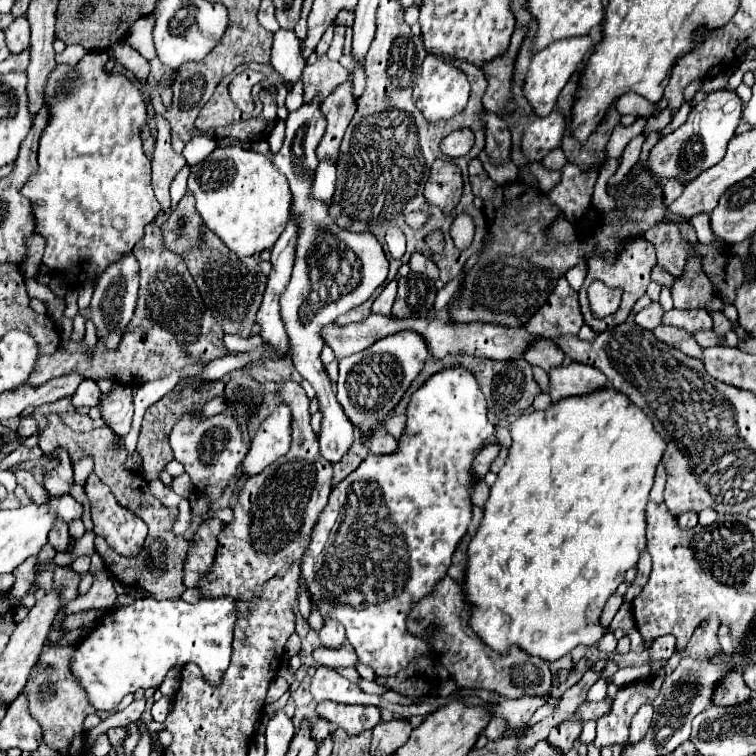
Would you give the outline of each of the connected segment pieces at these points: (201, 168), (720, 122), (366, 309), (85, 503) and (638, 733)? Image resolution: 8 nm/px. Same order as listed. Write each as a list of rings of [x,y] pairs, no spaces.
[[[238,145],[218,147],[204,161],[192,165],[188,191],[196,199],[196,211],[204,225],[238,257],[270,249],[290,219],[292,193],[286,177],[268,157]]]
[[[714,91],[704,101],[700,101],[688,115],[688,121],[664,135],[652,149],[646,161],[646,169],[652,171],[658,179],[678,179],[680,183],[690,183],[702,171],[716,165],[726,151],[728,139],[736,133],[736,127],[742,117],[742,101],[732,91]]]
[[[385,284],[378,287],[376,291],[372,294],[372,297],[366,301],[366,303],[362,303],[360,307],[356,307],[356,309],[352,309],[352,311],[348,311],[346,315],[342,315],[342,317],[338,317],[336,319],[336,325],[348,325],[348,323],[354,323],[354,321],[364,321],[368,315],[370,315],[370,307],[372,307],[372,301],[376,299],[376,297],[380,294]]]
[[[72,485],[72,493],[70,493],[82,507],[84,507],[84,517],[82,517],[82,521],[84,521],[84,525],[86,525],[86,529],[90,529],[90,501],[88,501],[88,497],[86,497],[86,493],[84,493],[84,487],[80,487],[80,485]]]
[[[646,703],[646,705],[642,705],[636,711],[636,715],[632,719],[632,725],[630,725],[630,743],[636,743],[636,741],[640,741],[646,735],[648,727],[650,727],[650,721],[652,721],[652,705]]]

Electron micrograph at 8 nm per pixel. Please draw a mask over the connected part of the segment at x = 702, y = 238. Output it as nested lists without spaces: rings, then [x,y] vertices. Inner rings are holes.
[[[708,213],[696,215],[694,219],[690,219],[690,225],[692,225],[692,229],[696,231],[696,237],[698,237],[700,243],[710,243],[712,237],[716,239],[716,235],[714,235],[712,229],[710,229],[710,215],[708,215]]]

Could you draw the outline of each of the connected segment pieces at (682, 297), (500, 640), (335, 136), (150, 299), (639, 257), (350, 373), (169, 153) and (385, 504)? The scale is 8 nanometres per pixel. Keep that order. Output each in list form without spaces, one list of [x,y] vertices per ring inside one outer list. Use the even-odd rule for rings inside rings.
[[[694,247],[689,250],[684,273],[676,277],[672,297],[676,309],[704,309],[706,303],[714,297],[710,279],[702,271],[701,259]]]
[[[604,389],[590,395],[582,395],[582,397],[562,399],[560,403],[552,405],[548,411],[534,411],[528,415],[520,415],[514,423],[510,423],[510,433],[512,433],[510,453],[498,473],[496,483],[490,489],[490,497],[484,505],[484,517],[480,521],[480,527],[468,545],[464,585],[462,585],[464,601],[468,601],[468,605],[472,607],[468,625],[476,635],[480,635],[480,639],[488,647],[494,647],[498,655],[508,655],[510,647],[518,645],[528,655],[540,657],[544,661],[556,661],[578,645],[586,645],[586,647],[594,645],[606,633],[606,629],[600,625],[600,613],[604,609],[606,599],[624,581],[624,573],[638,563],[638,557],[646,545],[644,507],[648,503],[648,493],[654,483],[656,465],[662,459],[666,443],[652,429],[652,423],[646,417],[646,413],[634,407],[628,401],[628,397],[624,397],[624,393],[618,393],[614,389]]]
[[[342,83],[332,95],[328,95],[322,103],[322,115],[326,119],[326,131],[324,137],[317,147],[317,157],[320,161],[330,159],[336,161],[338,157],[338,147],[344,137],[344,131],[356,111],[354,99],[352,99],[352,87]]]
[[[150,223],[144,229],[144,237],[136,243],[132,255],[140,265],[140,293],[134,317],[124,333],[124,339],[116,351],[108,351],[100,341],[94,351],[84,347],[84,341],[66,341],[54,355],[44,355],[36,361],[36,371],[28,377],[26,385],[40,387],[48,379],[60,377],[70,371],[80,371],[88,379],[112,379],[116,383],[134,387],[146,381],[162,379],[174,369],[182,369],[192,363],[208,363],[224,357],[224,331],[204,305],[192,275],[180,255],[168,251],[162,241],[162,229]]]
[[[642,237],[630,239],[630,241],[624,243],[624,249],[620,251],[620,257],[618,257],[618,261],[614,263],[614,267],[608,267],[608,263],[600,259],[600,255],[590,257],[590,259],[588,259],[588,275],[586,275],[586,279],[584,279],[582,289],[578,291],[578,301],[580,301],[582,315],[584,315],[584,323],[586,323],[588,327],[592,327],[596,333],[608,331],[608,329],[612,329],[612,327],[624,323],[626,317],[628,317],[630,311],[632,311],[632,305],[646,293],[646,289],[648,289],[648,285],[650,285],[650,281],[652,281],[652,279],[650,279],[650,273],[652,273],[654,265],[656,265],[654,247],[652,247],[652,243],[648,243],[648,241],[642,239]],[[592,281],[602,281],[604,285],[608,285],[608,287],[612,287],[612,289],[622,289],[622,303],[620,303],[620,309],[618,309],[614,315],[610,315],[610,317],[606,317],[606,319],[596,319],[596,317],[592,315],[590,303],[588,303],[588,287],[590,287]]]
[[[402,331],[398,335],[380,339],[380,343],[374,343],[372,347],[368,347],[368,351],[360,351],[338,361],[340,381],[336,397],[360,435],[368,437],[376,427],[384,429],[386,419],[392,415],[394,407],[400,403],[412,381],[420,375],[426,357],[428,347],[424,339],[412,331]],[[350,395],[356,395],[356,399],[350,399]]]
[[[154,113],[152,119],[156,121],[156,129],[158,129],[158,141],[156,141],[156,149],[152,155],[152,187],[156,193],[156,199],[160,201],[160,205],[164,209],[170,207],[170,183],[176,177],[176,173],[186,165],[186,159],[178,153],[172,151],[170,147],[170,127],[166,117]]]
[[[456,367],[456,369],[446,369],[442,373],[436,373],[432,375],[414,395],[412,395],[412,401],[408,405],[408,421],[406,421],[406,431],[402,435],[402,439],[398,441],[398,451],[392,453],[392,455],[368,455],[360,467],[350,473],[342,483],[336,485],[336,489],[330,493],[330,499],[328,499],[328,505],[326,509],[322,511],[314,531],[312,531],[312,543],[308,545],[306,553],[304,553],[304,561],[302,561],[302,577],[304,581],[308,583],[308,591],[310,591],[310,597],[312,597],[312,603],[316,603],[320,607],[320,613],[322,617],[332,617],[332,619],[338,619],[344,629],[346,629],[346,637],[348,641],[352,643],[356,655],[360,661],[368,663],[376,675],[382,675],[382,677],[390,677],[390,675],[396,675],[402,667],[406,667],[414,657],[418,655],[426,655],[430,653],[430,645],[424,641],[424,639],[418,639],[414,635],[410,635],[406,631],[406,617],[410,613],[410,609],[428,593],[432,593],[436,581],[440,581],[448,567],[450,567],[450,559],[452,559],[452,553],[458,545],[458,541],[466,535],[466,529],[468,529],[468,523],[470,523],[470,517],[472,517],[472,503],[470,503],[470,487],[472,483],[476,481],[472,471],[470,471],[470,465],[474,461],[474,457],[480,453],[480,447],[484,445],[484,439],[494,435],[494,425],[488,421],[486,417],[486,399],[474,379],[474,375],[462,367]]]

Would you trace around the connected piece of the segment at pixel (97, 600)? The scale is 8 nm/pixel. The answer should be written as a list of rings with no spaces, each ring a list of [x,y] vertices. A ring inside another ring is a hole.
[[[98,571],[92,573],[94,575],[94,583],[90,587],[90,591],[86,595],[80,595],[72,601],[68,601],[64,605],[64,615],[72,615],[72,613],[80,613],[80,611],[106,611],[108,607],[114,605],[118,593],[114,589],[114,577],[108,571]]]

